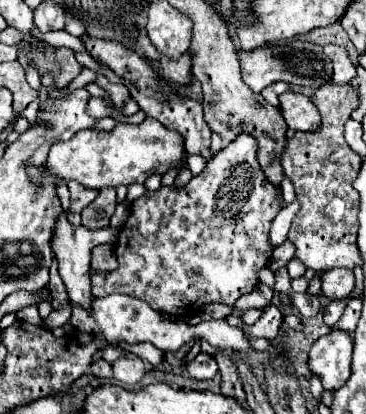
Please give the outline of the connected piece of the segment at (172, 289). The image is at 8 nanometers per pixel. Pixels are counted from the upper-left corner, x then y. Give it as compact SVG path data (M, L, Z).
M242 132L186 186L162 186L160 190L146 192L132 202L130 216L120 228L116 242L118 268L112 272L92 270L92 296L136 296L152 304L158 312L178 318L190 318L212 302L234 306L242 294L248 294L258 286L258 272L272 258L274 248L270 244L268 230L282 206L282 190L264 180L264 172L260 172L260 164L256 162L256 138Z

